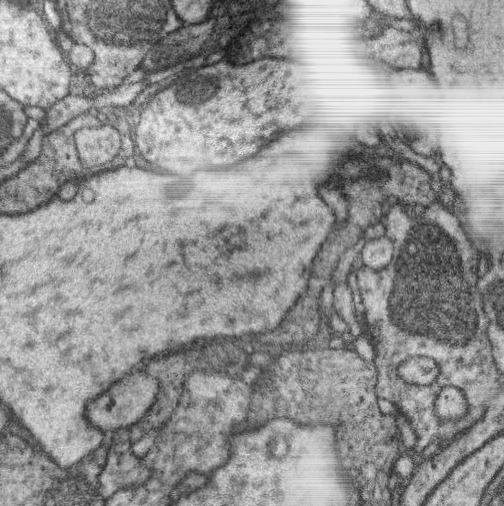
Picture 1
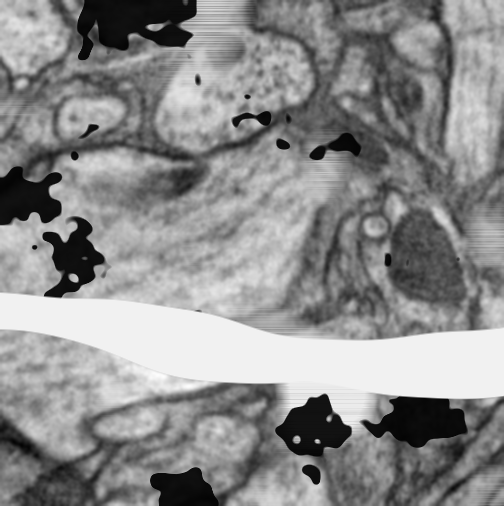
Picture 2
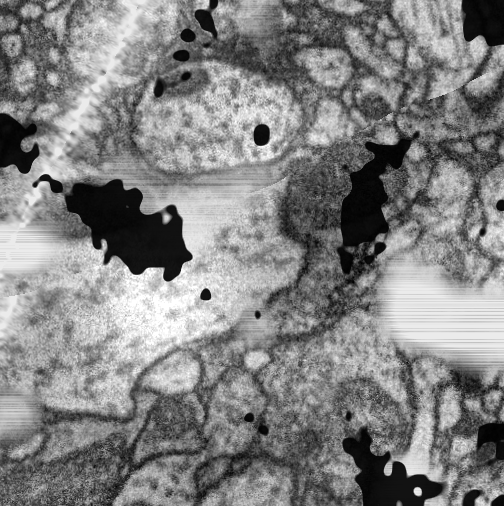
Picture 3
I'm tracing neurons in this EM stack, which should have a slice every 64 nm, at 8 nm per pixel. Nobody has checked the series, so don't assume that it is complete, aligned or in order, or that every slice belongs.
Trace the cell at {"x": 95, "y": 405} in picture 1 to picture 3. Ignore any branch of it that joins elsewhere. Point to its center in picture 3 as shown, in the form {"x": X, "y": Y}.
{"x": 181, "y": 372}

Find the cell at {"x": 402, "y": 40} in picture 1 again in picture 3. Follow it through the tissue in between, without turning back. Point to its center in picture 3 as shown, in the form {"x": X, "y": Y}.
{"x": 330, "y": 67}

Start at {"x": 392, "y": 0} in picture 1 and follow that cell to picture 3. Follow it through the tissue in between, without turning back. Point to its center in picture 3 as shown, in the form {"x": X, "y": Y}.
{"x": 330, "y": 0}

